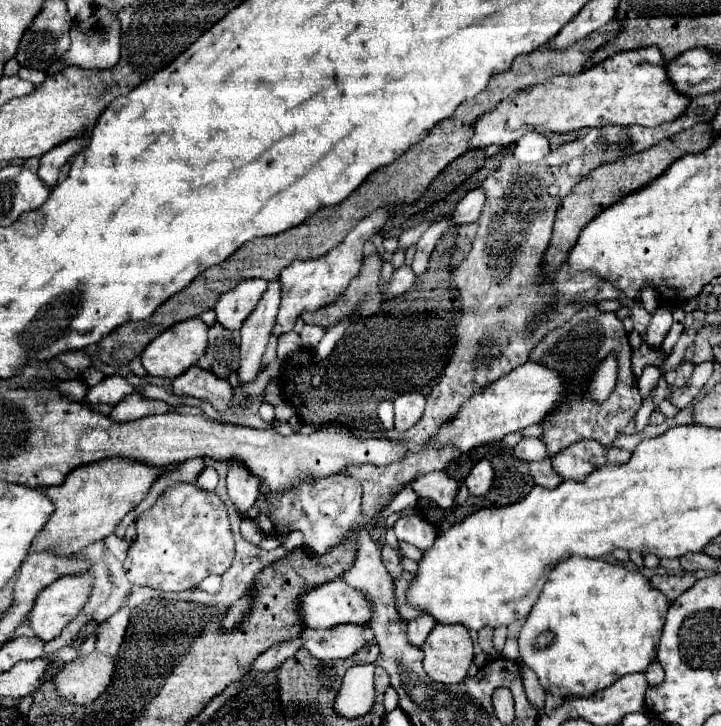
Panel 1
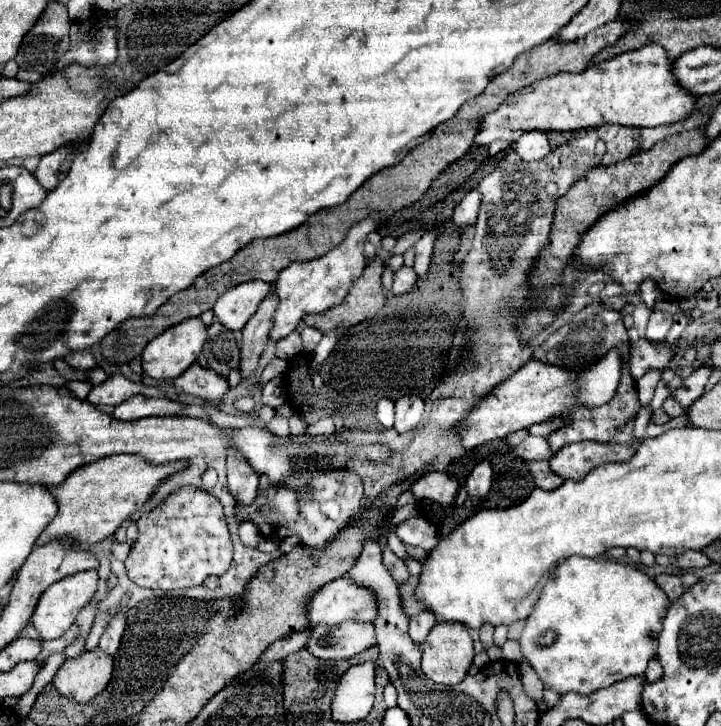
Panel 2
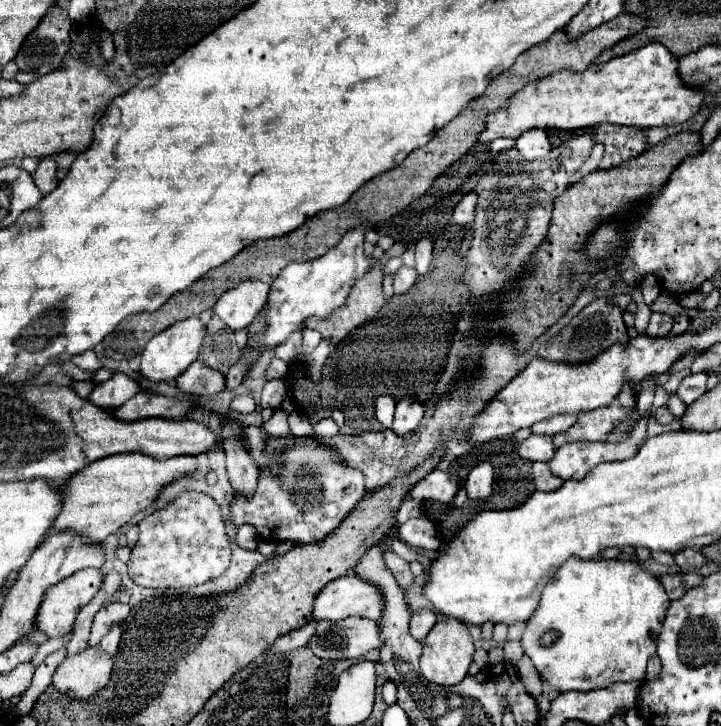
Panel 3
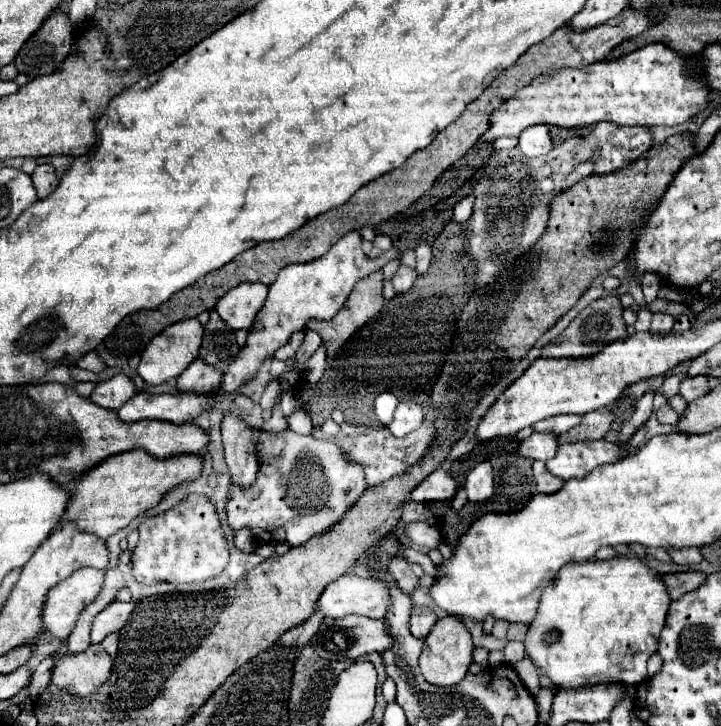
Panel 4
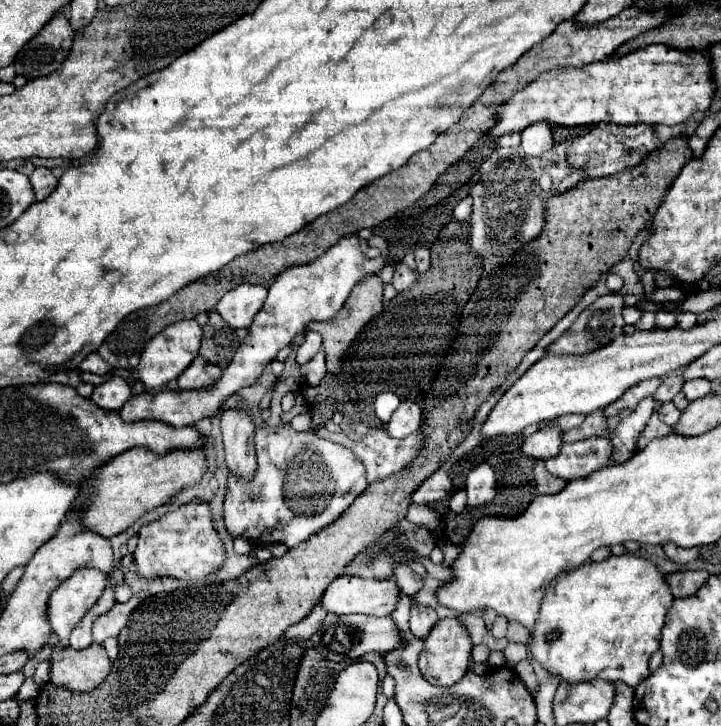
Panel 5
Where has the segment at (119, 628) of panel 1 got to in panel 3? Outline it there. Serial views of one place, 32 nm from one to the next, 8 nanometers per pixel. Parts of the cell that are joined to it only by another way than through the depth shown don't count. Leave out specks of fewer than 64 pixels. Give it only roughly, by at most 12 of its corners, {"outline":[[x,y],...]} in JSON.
{"outline":[[122,622],[116,624],[104,634],[100,648],[108,654],[116,654]]}

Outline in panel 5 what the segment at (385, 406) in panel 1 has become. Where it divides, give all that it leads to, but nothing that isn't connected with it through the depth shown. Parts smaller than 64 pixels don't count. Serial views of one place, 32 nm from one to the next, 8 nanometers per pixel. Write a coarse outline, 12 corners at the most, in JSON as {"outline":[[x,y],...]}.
{"outline":[[382,392],[374,400],[376,416],[388,424],[400,404],[394,392]]}

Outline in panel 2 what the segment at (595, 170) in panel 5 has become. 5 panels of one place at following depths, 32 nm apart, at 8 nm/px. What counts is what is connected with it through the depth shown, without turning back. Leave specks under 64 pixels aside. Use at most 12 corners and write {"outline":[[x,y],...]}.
{"outline":[[600,126],[606,142],[602,164],[638,152],[636,132],[626,126]]}

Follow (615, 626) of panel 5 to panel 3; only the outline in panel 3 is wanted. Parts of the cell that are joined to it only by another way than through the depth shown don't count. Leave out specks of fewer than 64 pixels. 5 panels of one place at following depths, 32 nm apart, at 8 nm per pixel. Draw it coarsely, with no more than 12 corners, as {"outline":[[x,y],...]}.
{"outline":[[568,558],[524,654],[556,692],[644,680],[668,596],[634,560]]}

